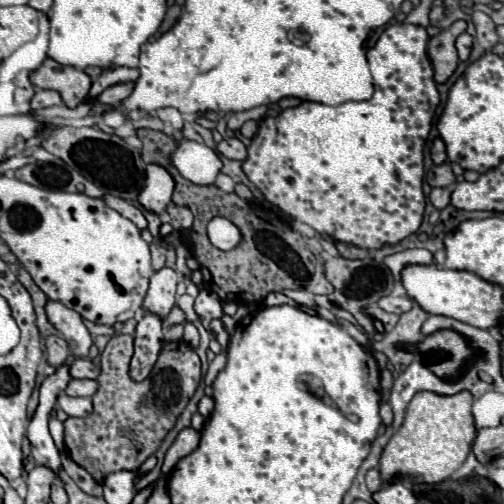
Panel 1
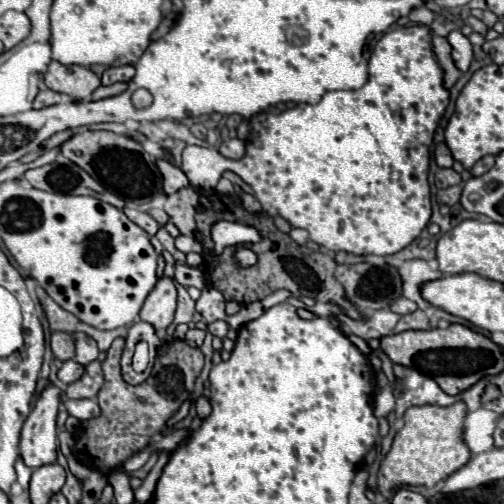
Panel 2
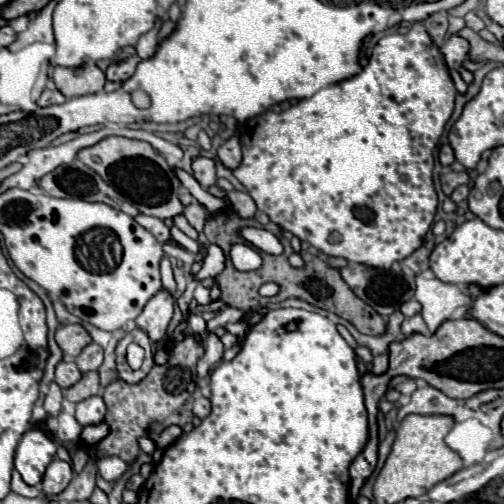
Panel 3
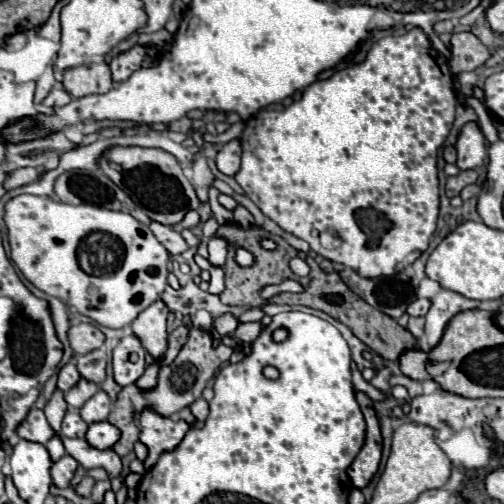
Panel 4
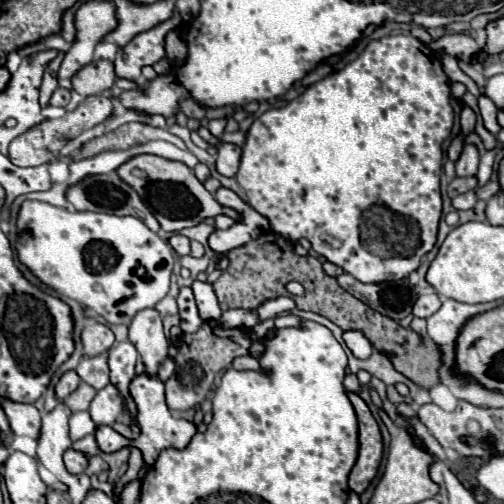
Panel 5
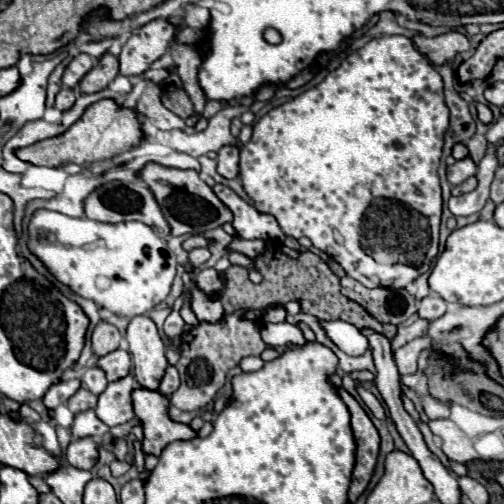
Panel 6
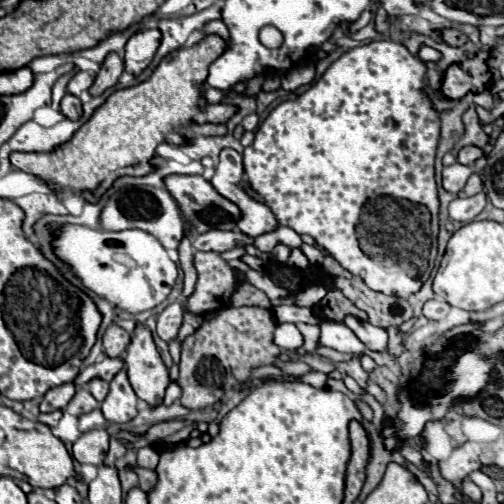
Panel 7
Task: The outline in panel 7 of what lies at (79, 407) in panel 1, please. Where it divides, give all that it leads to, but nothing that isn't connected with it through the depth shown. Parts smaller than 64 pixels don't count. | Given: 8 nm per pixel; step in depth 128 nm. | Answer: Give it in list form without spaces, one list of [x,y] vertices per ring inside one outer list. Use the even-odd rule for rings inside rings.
[[[120,370],[114,380],[110,382],[110,392],[104,398],[100,410],[104,414],[106,420],[114,422],[114,424],[124,424],[128,420],[132,420],[138,414],[138,396],[134,394],[126,370]]]

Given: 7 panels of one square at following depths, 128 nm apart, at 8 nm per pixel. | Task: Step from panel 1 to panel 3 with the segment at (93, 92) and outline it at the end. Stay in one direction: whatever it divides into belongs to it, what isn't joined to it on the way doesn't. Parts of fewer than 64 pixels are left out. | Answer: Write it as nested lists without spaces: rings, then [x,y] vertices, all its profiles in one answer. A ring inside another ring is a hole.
[[[130,56],[130,58],[122,60],[122,62],[114,62],[114,64],[110,64],[108,70],[106,70],[106,78],[108,78],[110,82],[124,82],[124,80],[128,80],[128,78],[134,74],[138,62],[140,62],[138,56]]]

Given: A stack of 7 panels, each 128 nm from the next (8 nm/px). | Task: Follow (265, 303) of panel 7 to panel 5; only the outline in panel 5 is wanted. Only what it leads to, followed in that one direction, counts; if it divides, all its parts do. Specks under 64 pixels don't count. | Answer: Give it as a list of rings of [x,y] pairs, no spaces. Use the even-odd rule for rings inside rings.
[[[262,232],[258,238],[246,242],[240,248],[234,248],[228,252],[228,268],[222,272],[222,276],[214,284],[216,298],[220,306],[228,308],[242,308],[242,310],[256,310],[264,300],[278,298],[278,296],[290,296],[286,290],[286,284],[290,280],[300,282],[306,288],[304,296],[292,296],[296,306],[300,310],[310,310],[316,314],[326,316],[334,324],[338,324],[342,330],[358,330],[362,332],[370,344],[386,354],[394,368],[408,376],[412,382],[416,382],[422,388],[430,388],[438,382],[438,366],[440,366],[440,352],[436,344],[432,344],[430,338],[424,338],[410,328],[402,328],[398,322],[394,322],[388,316],[382,316],[380,312],[368,308],[362,300],[356,300],[352,294],[348,294],[336,278],[324,274],[322,264],[312,256],[298,256],[288,240],[284,240],[276,232]]]

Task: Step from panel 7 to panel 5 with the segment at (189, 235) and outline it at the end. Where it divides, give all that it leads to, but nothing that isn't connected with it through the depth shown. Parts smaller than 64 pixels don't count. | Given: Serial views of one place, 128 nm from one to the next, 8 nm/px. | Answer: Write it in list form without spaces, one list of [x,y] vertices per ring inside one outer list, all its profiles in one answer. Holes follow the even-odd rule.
[[[138,154],[130,158],[128,162],[124,162],[116,172],[128,186],[132,186],[140,194],[140,198],[146,202],[146,206],[152,210],[154,218],[160,222],[162,230],[166,232],[176,232],[188,226],[196,226],[206,216],[226,214],[226,216],[232,216],[234,220],[238,218],[238,212],[232,208],[220,206],[212,198],[212,194],[206,192],[206,188],[198,182],[194,172],[182,162],[166,160],[154,154]]]

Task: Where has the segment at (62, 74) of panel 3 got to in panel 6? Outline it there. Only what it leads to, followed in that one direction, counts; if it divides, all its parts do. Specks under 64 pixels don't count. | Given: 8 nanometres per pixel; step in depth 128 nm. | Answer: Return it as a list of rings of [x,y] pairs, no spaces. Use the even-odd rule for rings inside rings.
[[[104,54],[100,58],[100,62],[80,80],[80,90],[86,94],[92,92],[100,92],[104,90],[114,78],[118,76],[118,58],[114,58],[112,54]]]

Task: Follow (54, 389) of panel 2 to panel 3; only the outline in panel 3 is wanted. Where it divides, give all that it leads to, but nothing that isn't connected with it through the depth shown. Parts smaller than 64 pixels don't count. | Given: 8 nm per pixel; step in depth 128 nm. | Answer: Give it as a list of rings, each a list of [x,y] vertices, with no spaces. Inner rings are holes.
[[[36,424],[24,432],[18,448],[14,466],[22,474],[26,484],[40,484],[46,466],[56,456],[56,442],[52,440],[52,432],[38,428]]]

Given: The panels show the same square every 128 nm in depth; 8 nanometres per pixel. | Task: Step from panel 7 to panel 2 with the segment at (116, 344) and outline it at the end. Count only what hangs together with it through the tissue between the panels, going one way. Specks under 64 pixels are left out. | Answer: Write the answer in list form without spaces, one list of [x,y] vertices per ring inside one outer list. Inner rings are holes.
[[[52,332],[50,348],[52,348],[52,354],[54,354],[54,358],[58,362],[66,362],[66,360],[74,358],[74,340],[72,340],[72,334]]]

